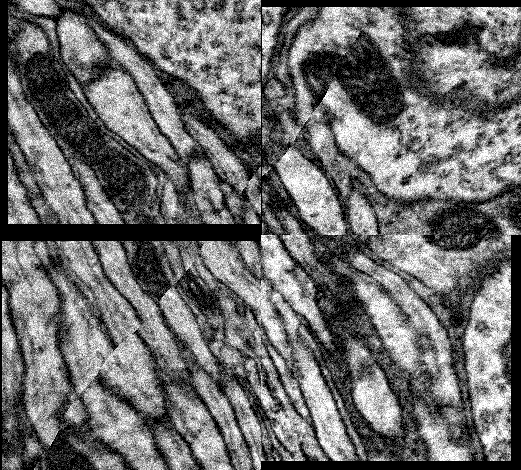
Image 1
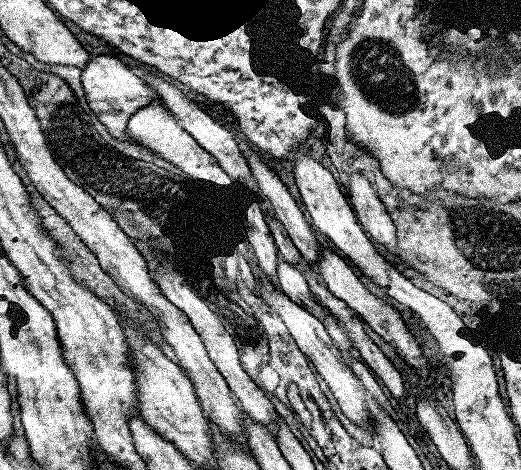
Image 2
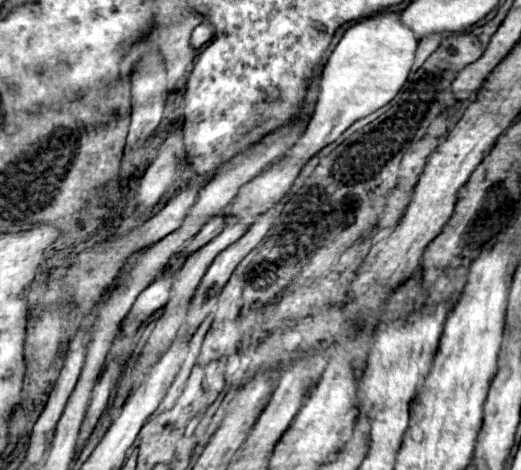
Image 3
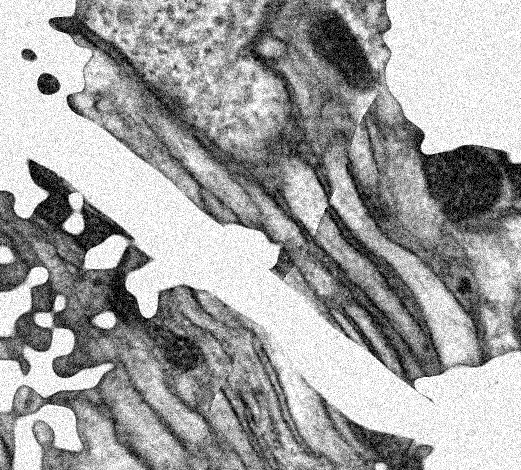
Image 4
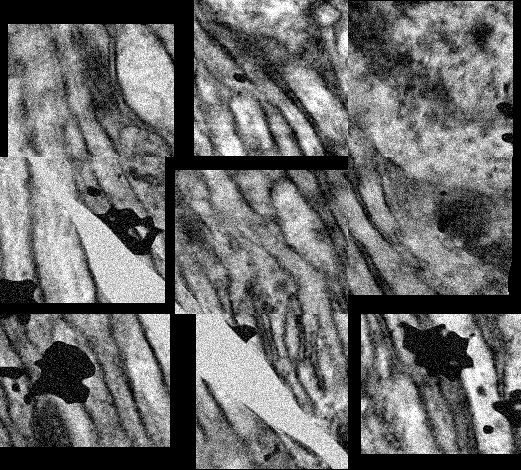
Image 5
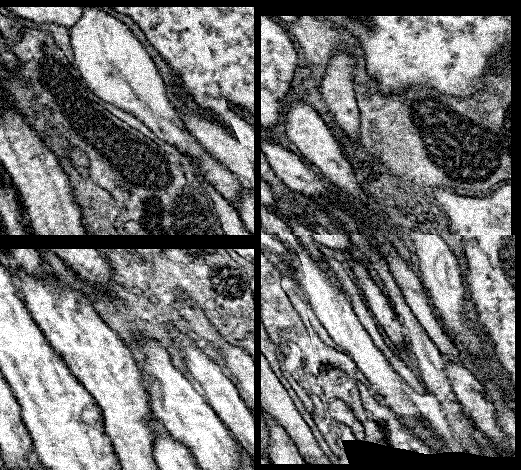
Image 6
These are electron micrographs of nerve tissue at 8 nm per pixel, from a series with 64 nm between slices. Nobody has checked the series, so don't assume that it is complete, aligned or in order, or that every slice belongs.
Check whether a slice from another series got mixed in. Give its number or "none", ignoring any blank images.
none

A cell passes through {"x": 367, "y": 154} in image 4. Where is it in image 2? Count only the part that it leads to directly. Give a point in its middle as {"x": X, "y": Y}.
{"x": 371, "y": 212}

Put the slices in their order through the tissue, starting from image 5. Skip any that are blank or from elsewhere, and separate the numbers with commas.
5, 1, 2, 4, 6, 3

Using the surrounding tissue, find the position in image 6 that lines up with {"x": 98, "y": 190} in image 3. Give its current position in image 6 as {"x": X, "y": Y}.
{"x": 383, "y": 146}

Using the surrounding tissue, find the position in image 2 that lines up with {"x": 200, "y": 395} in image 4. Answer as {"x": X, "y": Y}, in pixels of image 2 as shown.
{"x": 265, "y": 374}

